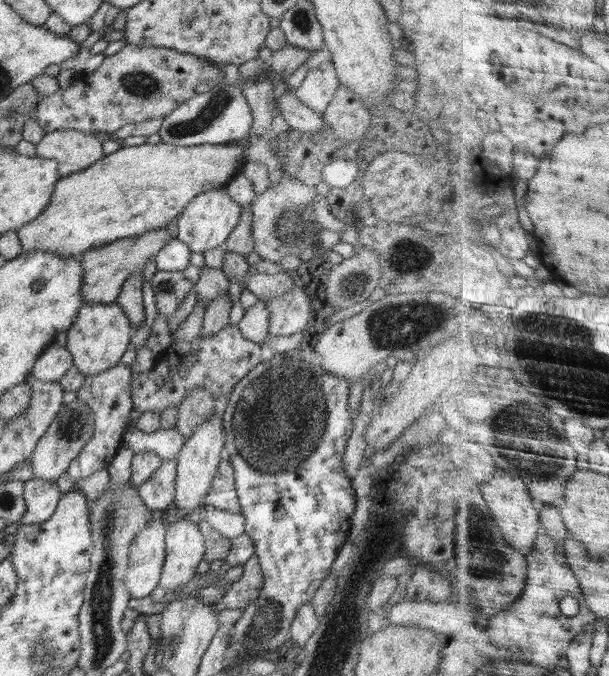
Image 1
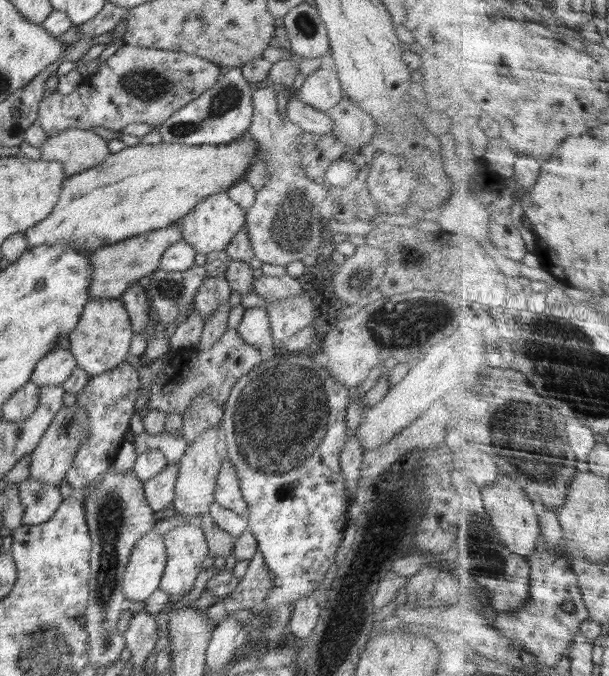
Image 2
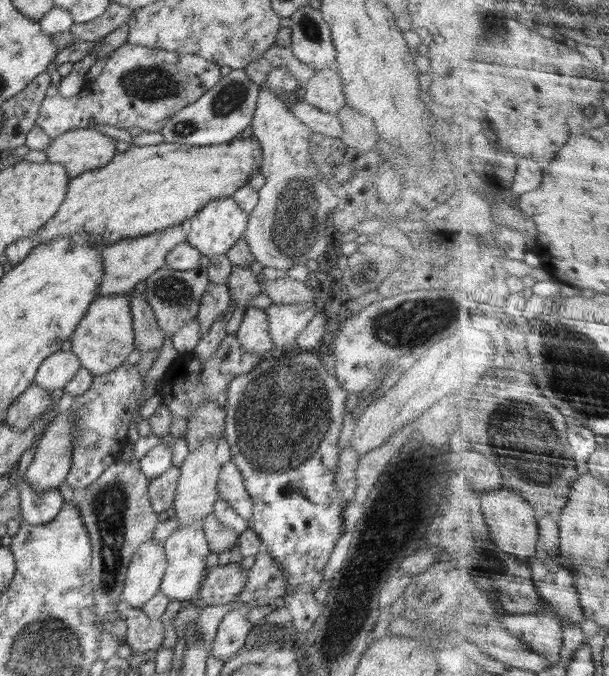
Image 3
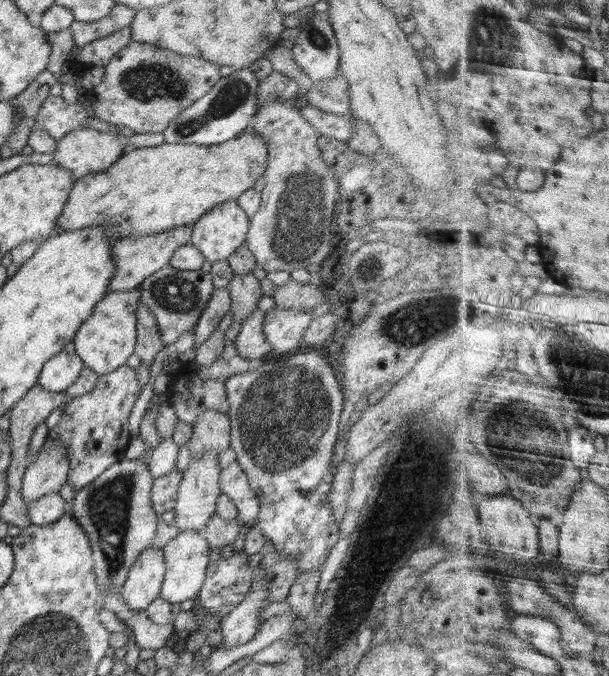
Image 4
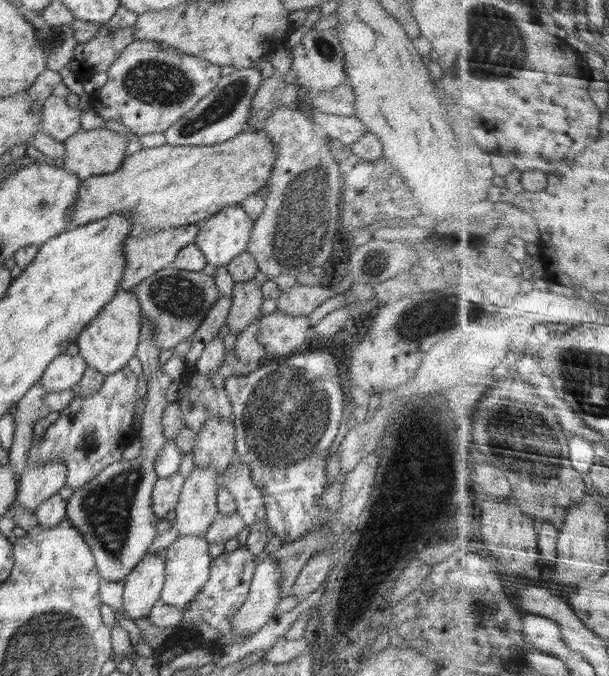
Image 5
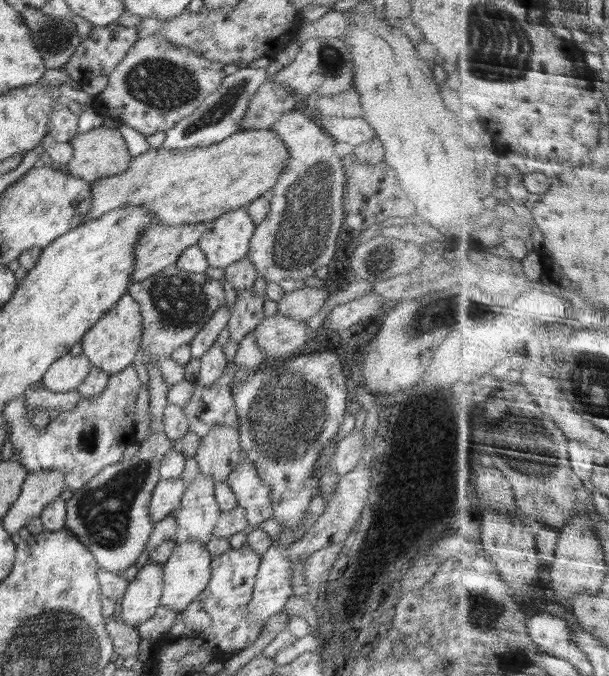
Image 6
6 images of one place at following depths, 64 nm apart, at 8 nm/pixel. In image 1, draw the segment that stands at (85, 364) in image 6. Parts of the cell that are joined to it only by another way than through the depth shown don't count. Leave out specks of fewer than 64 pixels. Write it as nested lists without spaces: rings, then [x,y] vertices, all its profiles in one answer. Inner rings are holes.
[[[52,344],[35,360],[31,373],[41,381],[59,381],[73,365],[73,356],[66,347]]]

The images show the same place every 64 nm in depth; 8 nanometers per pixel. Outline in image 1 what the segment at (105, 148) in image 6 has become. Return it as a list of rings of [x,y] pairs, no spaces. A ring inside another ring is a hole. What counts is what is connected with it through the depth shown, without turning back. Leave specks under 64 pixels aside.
[[[63,130],[45,133],[35,144],[36,155],[58,161],[61,177],[84,170],[105,154],[103,137],[79,130]]]

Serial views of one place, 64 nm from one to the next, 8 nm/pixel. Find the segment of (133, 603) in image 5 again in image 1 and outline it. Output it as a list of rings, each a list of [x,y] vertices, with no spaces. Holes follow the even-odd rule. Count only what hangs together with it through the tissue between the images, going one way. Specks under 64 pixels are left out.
[[[152,519],[132,539],[124,577],[131,598],[150,596],[159,584],[165,562],[166,525],[163,519]]]

